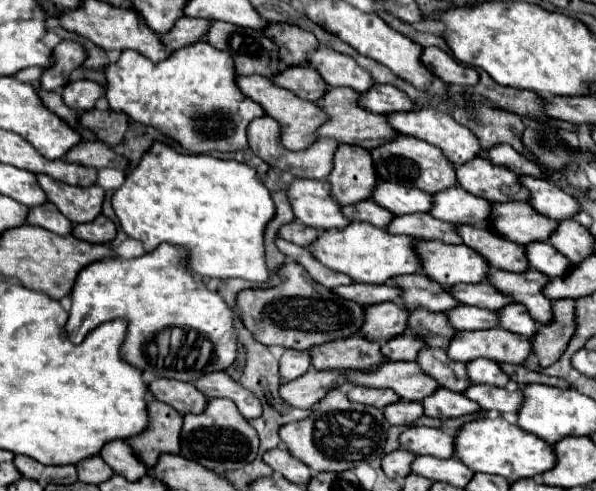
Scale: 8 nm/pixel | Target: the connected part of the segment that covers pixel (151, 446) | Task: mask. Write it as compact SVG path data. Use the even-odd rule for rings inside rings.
M159 401L149 403L149 427L145 433L131 437L129 445L135 455L147 465L155 467L161 453L179 453L179 435L183 417Z

